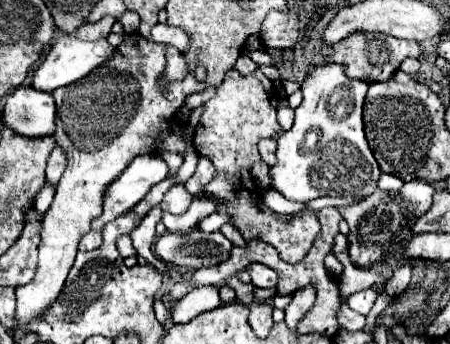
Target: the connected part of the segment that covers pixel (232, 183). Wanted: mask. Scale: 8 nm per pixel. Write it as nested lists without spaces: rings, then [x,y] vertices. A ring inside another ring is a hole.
[[[236,69],[228,71],[224,83],[216,89],[216,95],[206,101],[202,107],[202,117],[194,133],[194,147],[200,155],[208,157],[216,167],[216,177],[204,187],[204,195],[216,201],[216,213],[224,213],[230,217],[230,223],[242,233],[246,241],[262,239],[276,247],[280,257],[286,263],[298,263],[310,251],[316,235],[320,233],[320,221],[316,219],[316,211],[306,213],[308,217],[292,217],[290,221],[280,221],[278,213],[274,213],[260,195],[250,169],[260,161],[258,141],[276,137],[280,133],[280,125],[276,121],[276,105],[278,91],[274,83],[260,71],[252,71],[250,75],[242,75]]]

